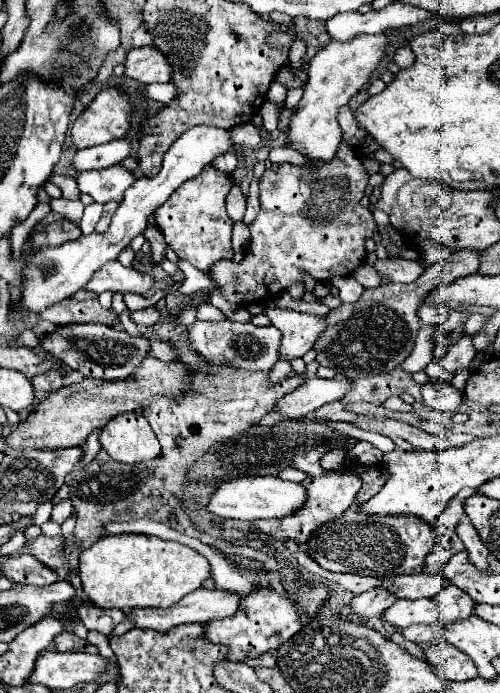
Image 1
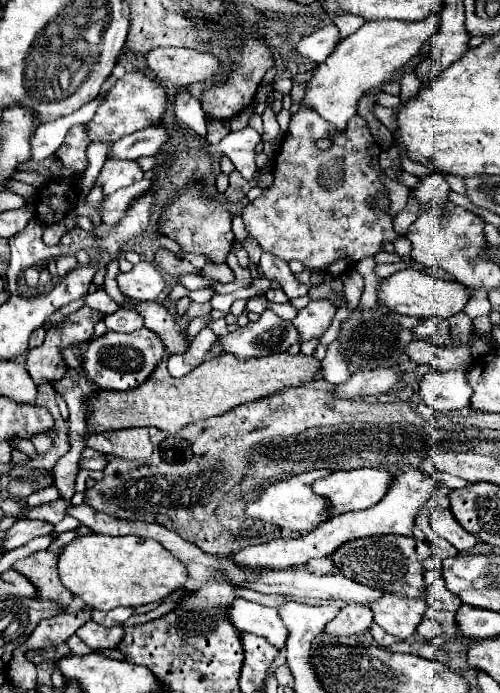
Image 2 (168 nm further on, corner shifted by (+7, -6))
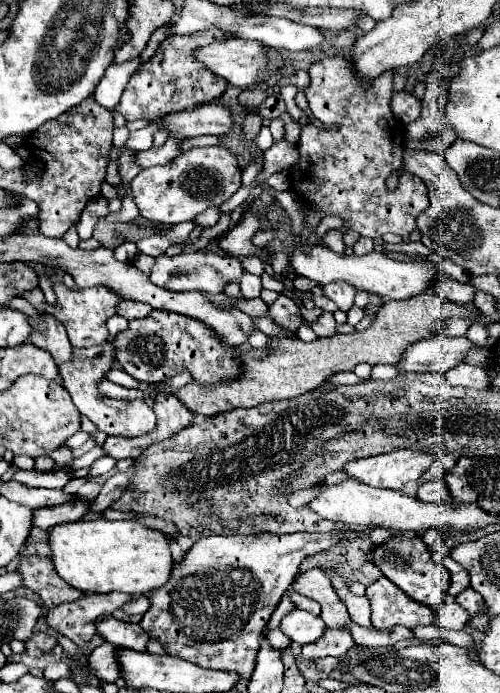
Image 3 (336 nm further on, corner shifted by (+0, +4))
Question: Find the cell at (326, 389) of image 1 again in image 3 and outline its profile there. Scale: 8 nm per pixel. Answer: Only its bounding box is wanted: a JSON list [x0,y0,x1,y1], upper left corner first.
[395,335,471,373]

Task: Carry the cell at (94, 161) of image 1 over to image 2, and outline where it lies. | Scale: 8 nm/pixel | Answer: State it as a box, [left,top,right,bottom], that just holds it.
[108,125,168,159]

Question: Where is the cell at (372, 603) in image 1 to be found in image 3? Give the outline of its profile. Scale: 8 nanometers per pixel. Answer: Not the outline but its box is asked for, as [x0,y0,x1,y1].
[299,627,355,659]

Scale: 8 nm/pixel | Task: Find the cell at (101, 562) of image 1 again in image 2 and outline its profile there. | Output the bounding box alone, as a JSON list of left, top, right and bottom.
[58,533,188,611]

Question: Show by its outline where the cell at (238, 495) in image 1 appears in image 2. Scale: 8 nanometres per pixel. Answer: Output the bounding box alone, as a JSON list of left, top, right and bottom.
[246,469,332,533]

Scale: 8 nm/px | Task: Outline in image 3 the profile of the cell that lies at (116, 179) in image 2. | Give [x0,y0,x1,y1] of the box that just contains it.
[133,139,179,169]

